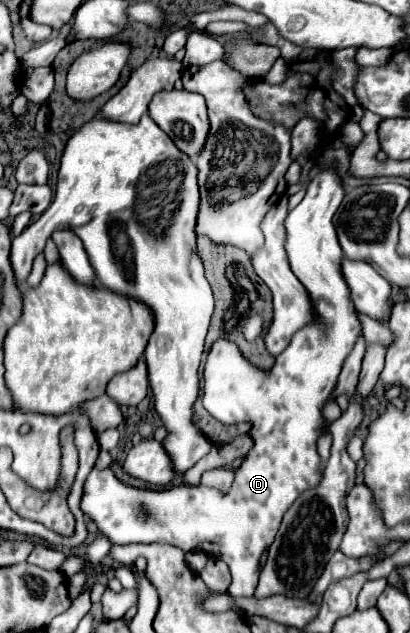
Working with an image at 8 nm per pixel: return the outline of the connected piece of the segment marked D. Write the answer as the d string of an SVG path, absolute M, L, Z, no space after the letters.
M323 168L319 176L311 180L307 186L305 198L289 212L285 220L287 228L287 240L285 250L289 254L289 264L293 274L301 280L305 286L313 320L297 330L289 342L289 346L275 358L273 368L263 370L249 360L243 358L243 354L237 350L237 344L219 338L213 342L207 360L205 360L205 372L203 372L203 406L209 410L211 416L215 416L219 422L249 422L251 430L249 436L253 438L253 448L241 462L237 470L233 470L235 478L227 492L211 486L189 486L179 484L173 488L161 488L161 490L137 490L129 484L123 484L113 468L93 468L91 474L85 480L85 490L81 496L81 510L85 518L93 520L103 536L109 538L115 546L125 544L153 544L153 542L165 542L171 546L181 548L183 552L189 550L201 550L211 558L223 560L233 576L233 582L229 586L231 596L253 596L259 574L261 574L261 556L263 552L273 544L273 538L281 526L283 514L293 506L293 502L309 488L315 488L321 484L323 476L323 464L321 456L317 454L317 440L325 434L329 422L323 418L323 406L331 400L337 378L343 370L345 358L351 354L355 342L359 336L363 336L361 320L357 316L357 308L351 300L349 286L341 274L341 262L343 262L343 250L337 238L337 230L333 224L333 216L343 200L343 186L339 176L333 170Z

